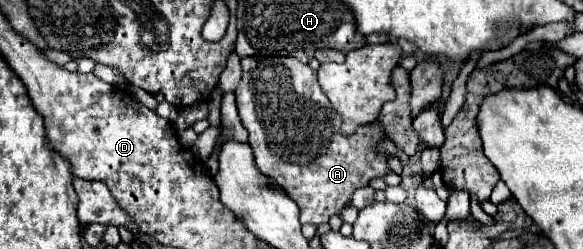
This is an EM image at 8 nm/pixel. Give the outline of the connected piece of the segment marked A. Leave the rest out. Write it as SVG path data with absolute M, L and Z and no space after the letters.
M251 56L241 60L243 78L235 90L237 108L243 126L249 132L249 144L255 152L255 164L265 174L271 176L301 208L301 224L323 224L331 216L341 214L341 210L351 202L351 194L357 188L367 186L373 178L383 178L391 172L387 160L389 154L379 152L379 144L389 138L381 132L381 124L367 124L359 127L351 136L341 134L341 116L331 108L329 98L323 94L317 72L307 64L301 64L291 56Z

